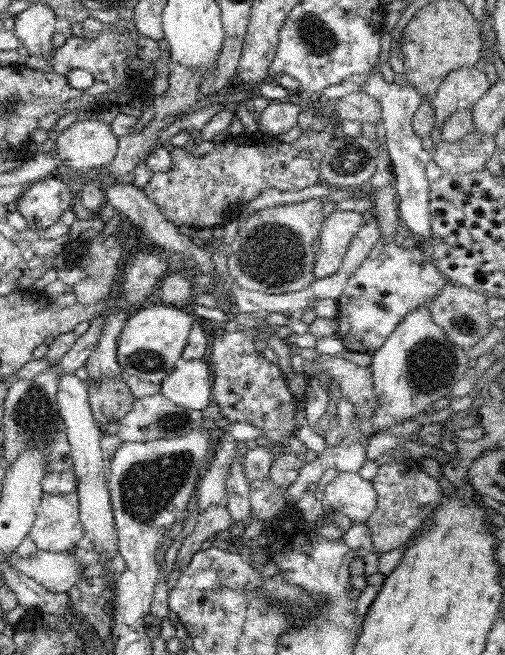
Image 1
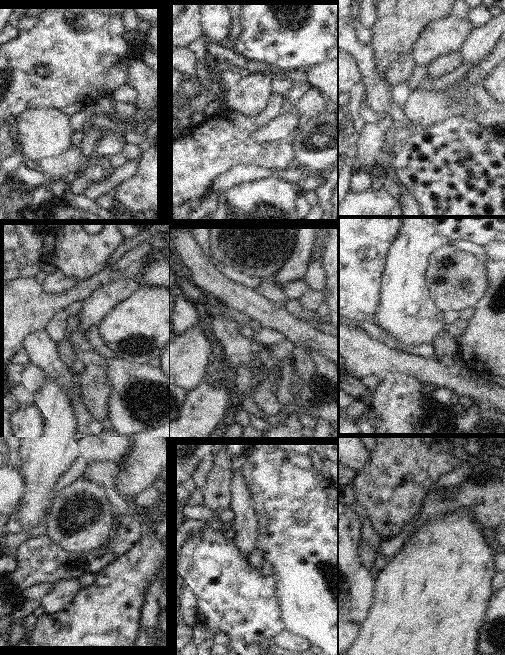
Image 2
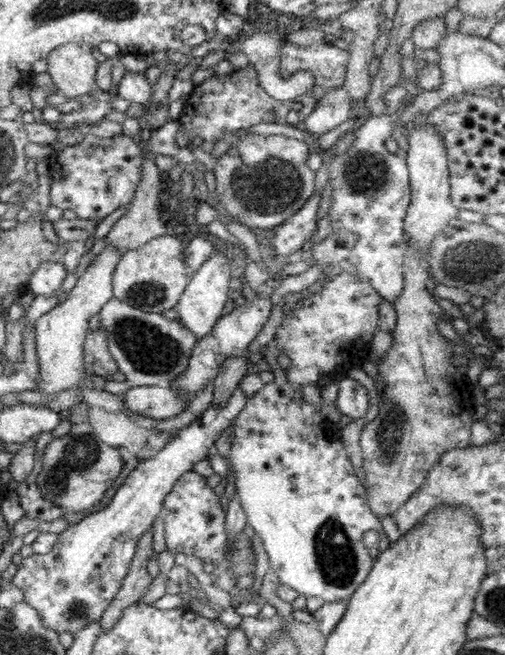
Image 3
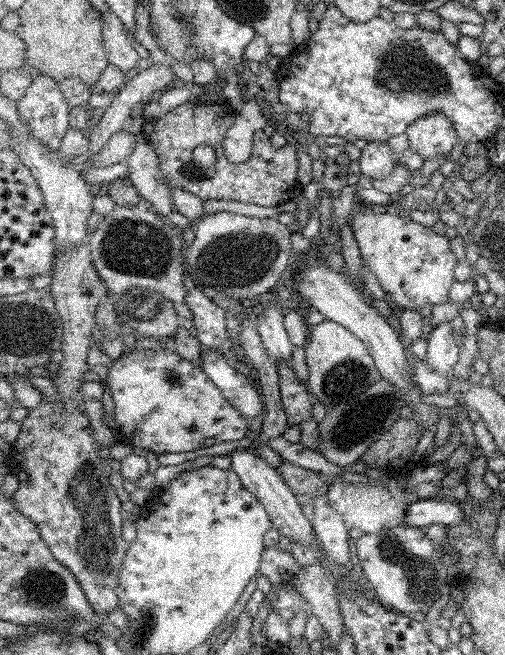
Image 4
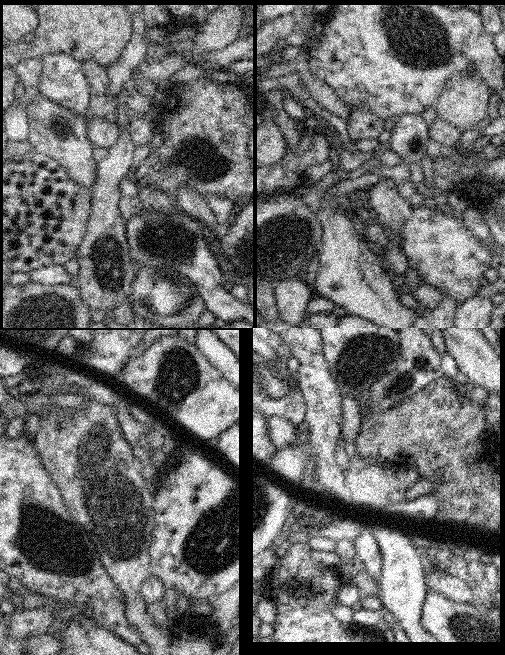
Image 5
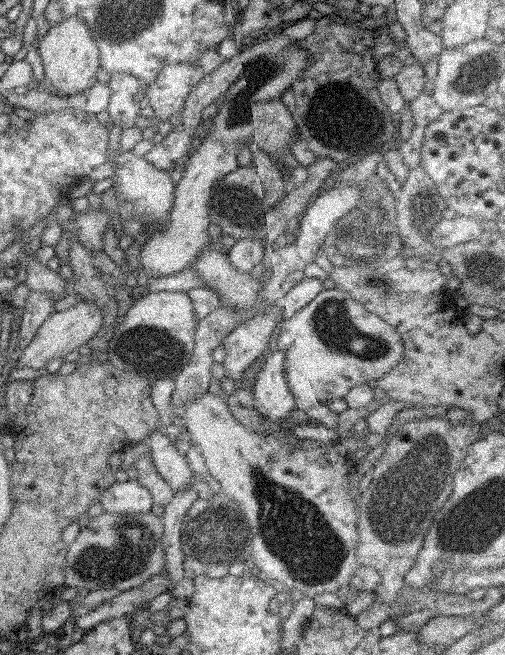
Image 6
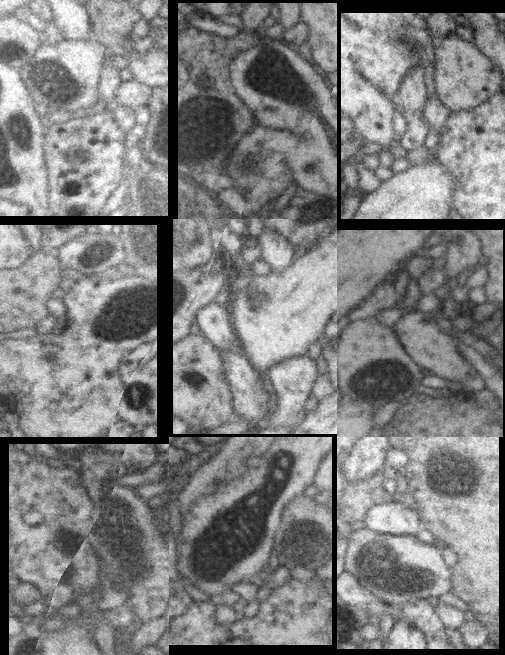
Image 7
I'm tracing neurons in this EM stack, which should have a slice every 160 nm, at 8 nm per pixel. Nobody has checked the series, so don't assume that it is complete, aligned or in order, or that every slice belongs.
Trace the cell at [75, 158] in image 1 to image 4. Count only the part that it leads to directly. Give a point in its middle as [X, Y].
[433, 136]

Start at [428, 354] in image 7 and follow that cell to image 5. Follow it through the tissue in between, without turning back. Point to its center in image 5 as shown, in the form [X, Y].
[485, 367]

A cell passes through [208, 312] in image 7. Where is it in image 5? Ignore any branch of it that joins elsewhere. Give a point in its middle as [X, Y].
[214, 349]

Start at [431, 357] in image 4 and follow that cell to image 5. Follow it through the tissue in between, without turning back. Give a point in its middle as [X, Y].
[471, 318]

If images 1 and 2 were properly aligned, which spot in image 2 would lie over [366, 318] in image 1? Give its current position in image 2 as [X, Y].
[357, 279]

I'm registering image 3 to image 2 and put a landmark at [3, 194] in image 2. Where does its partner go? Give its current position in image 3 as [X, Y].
[39, 135]

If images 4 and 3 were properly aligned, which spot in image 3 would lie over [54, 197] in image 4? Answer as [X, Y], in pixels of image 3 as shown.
[442, 128]

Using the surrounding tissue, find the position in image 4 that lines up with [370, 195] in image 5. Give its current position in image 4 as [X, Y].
[346, 207]

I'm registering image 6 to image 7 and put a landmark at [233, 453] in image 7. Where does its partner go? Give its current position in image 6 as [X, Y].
[290, 443]

